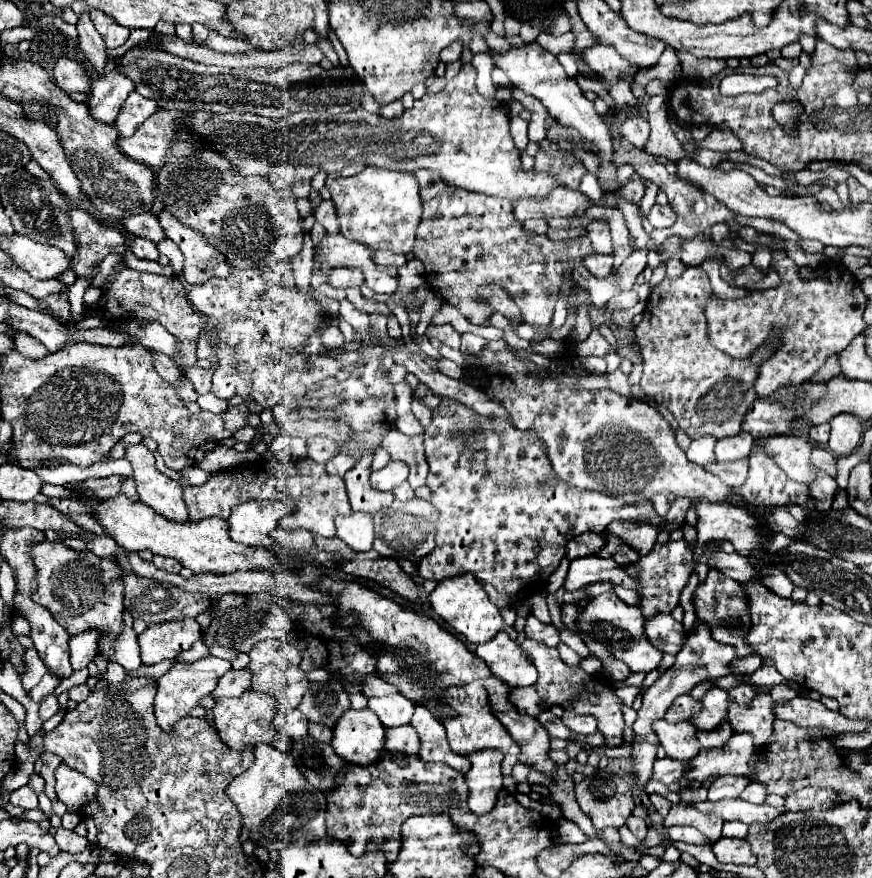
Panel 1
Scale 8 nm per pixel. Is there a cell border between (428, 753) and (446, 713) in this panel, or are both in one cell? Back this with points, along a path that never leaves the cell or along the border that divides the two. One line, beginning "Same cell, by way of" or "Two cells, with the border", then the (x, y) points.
Two cells, with the border (418, 705), (426, 707), (437, 719), (439, 719), (439, 721), (443, 723), (443, 727), (445, 727), (446, 731)

